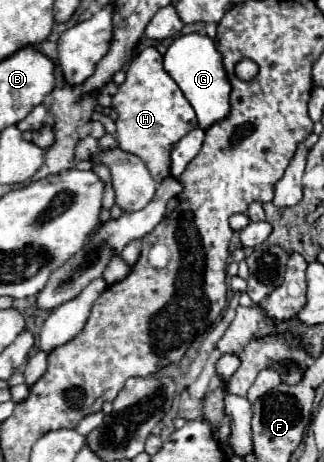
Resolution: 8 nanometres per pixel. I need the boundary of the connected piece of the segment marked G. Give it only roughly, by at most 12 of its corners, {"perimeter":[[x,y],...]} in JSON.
{"perimeter":[[176,37],[164,71],[200,129],[228,115],[230,83],[214,39]]}

